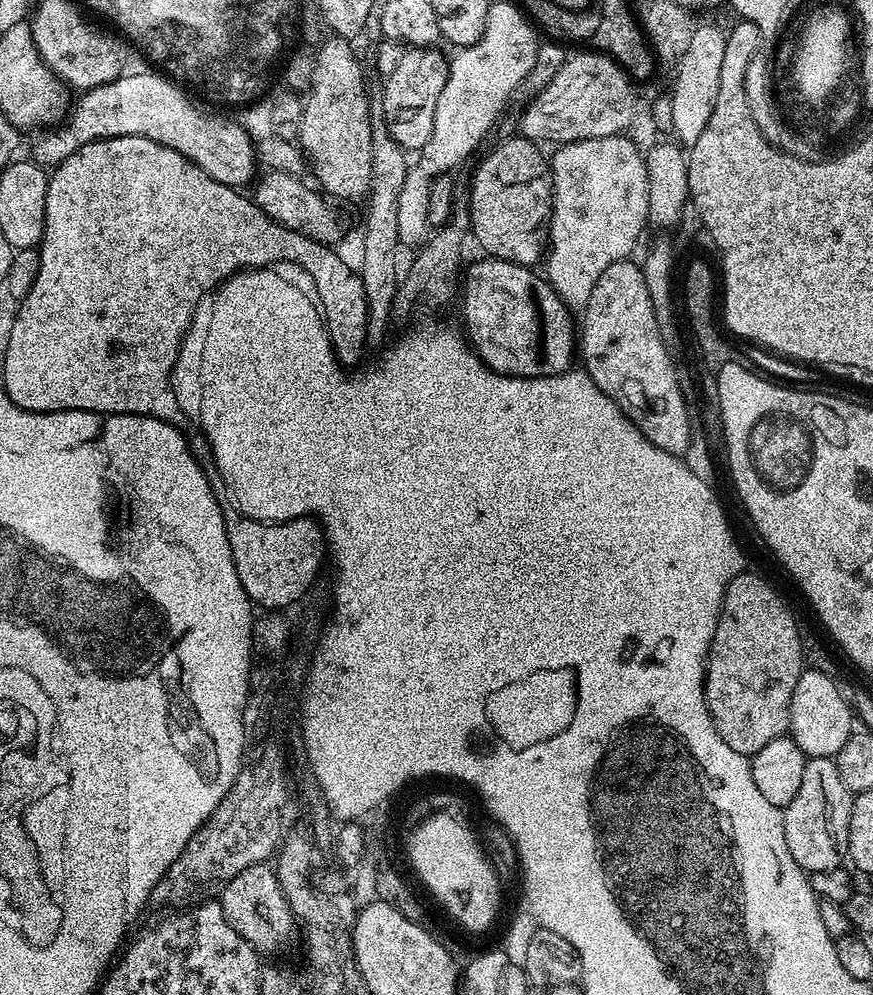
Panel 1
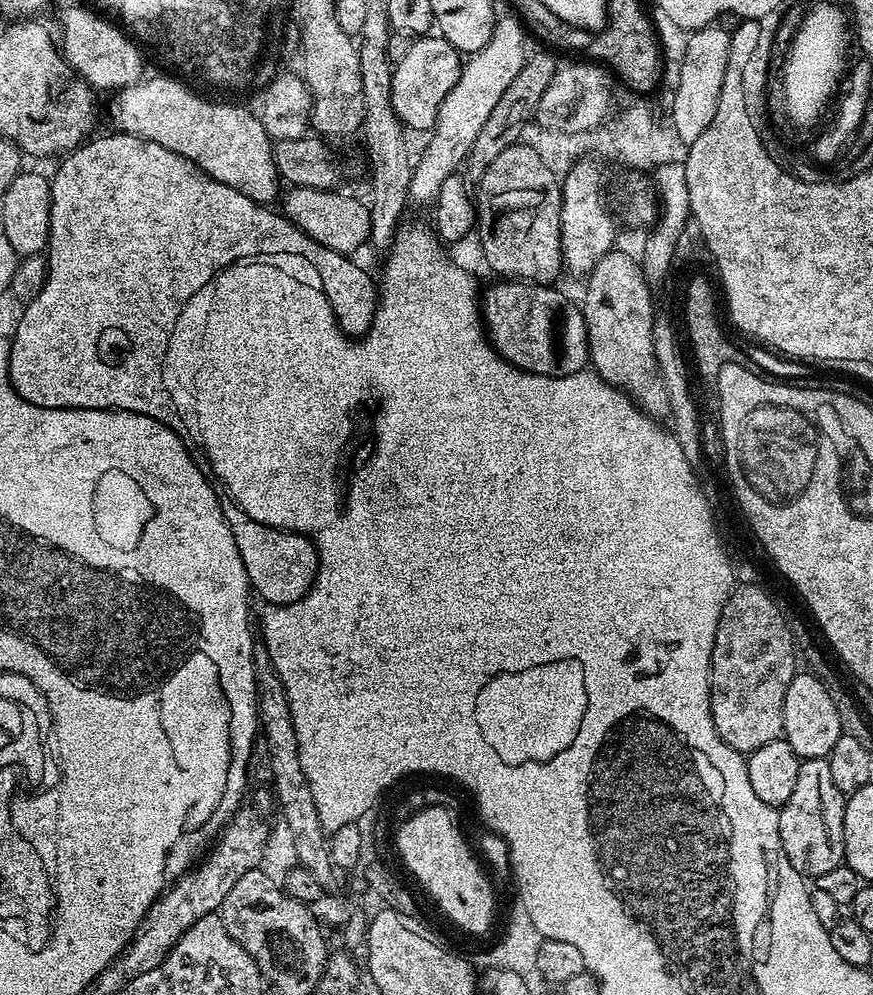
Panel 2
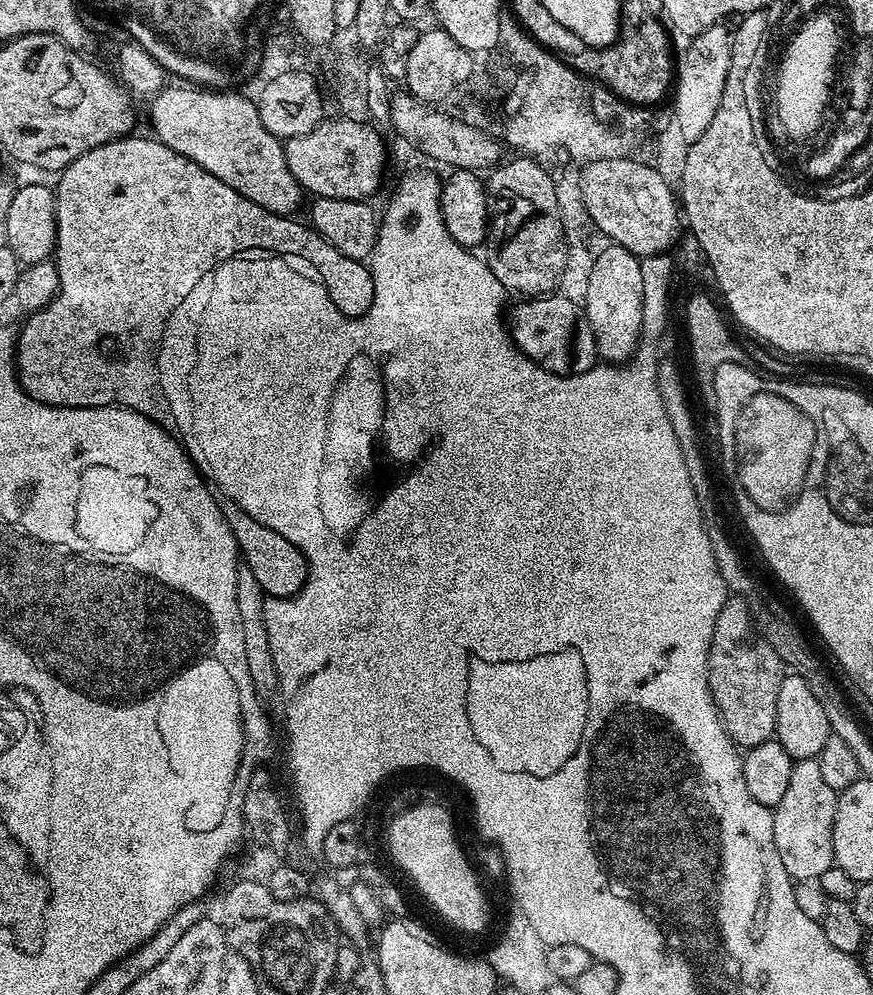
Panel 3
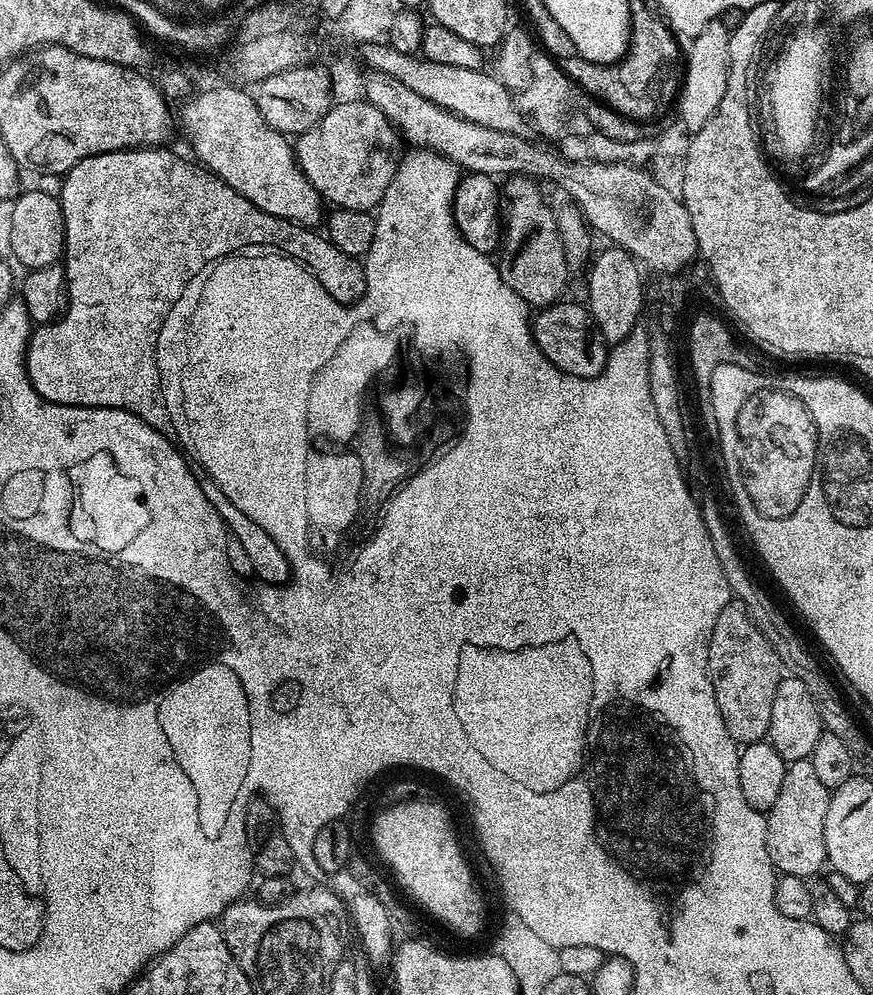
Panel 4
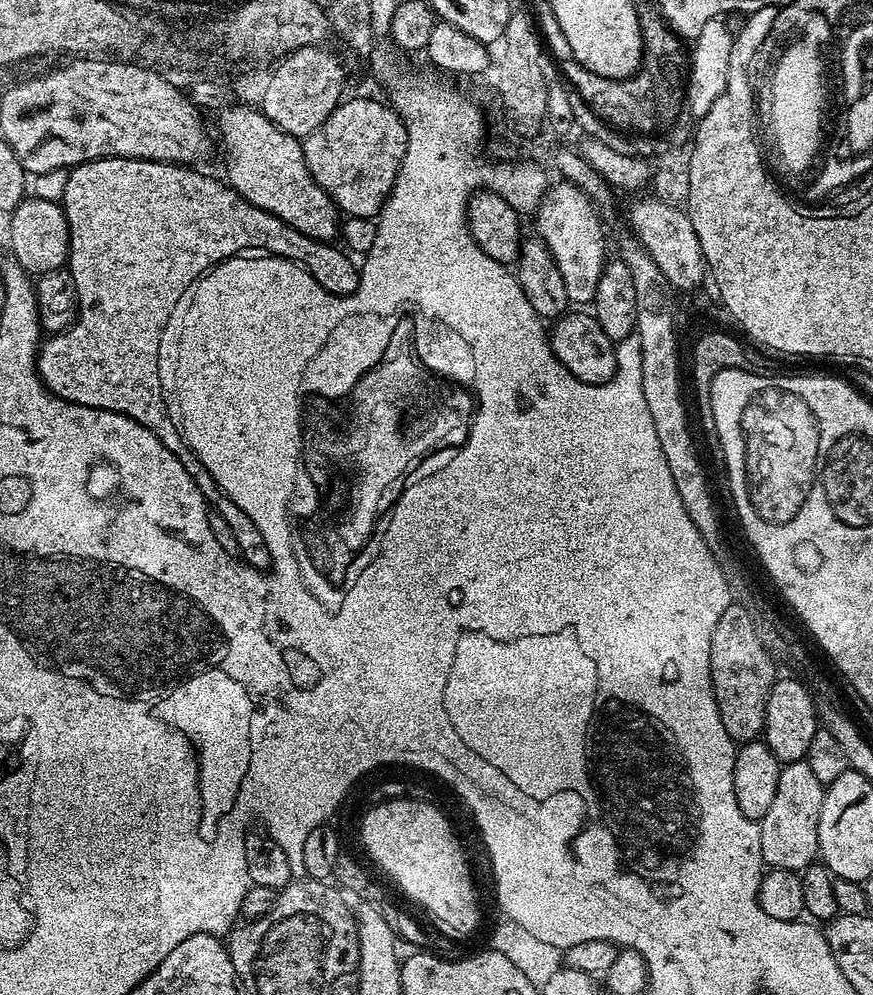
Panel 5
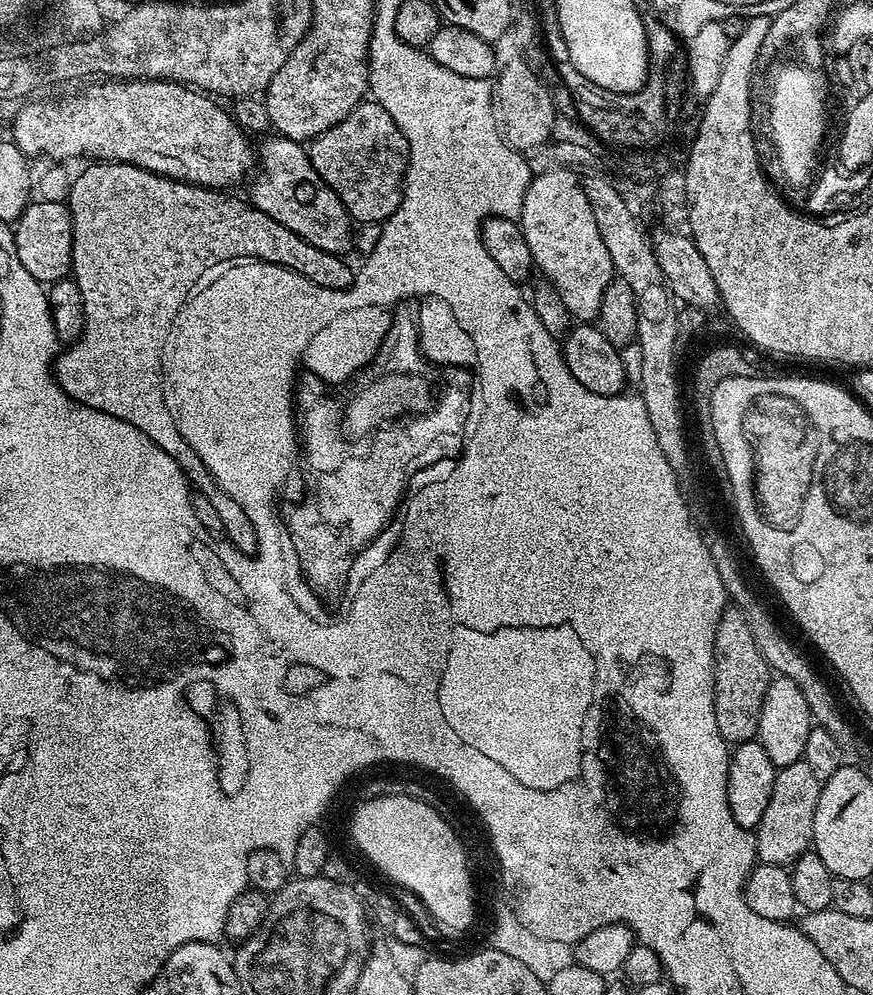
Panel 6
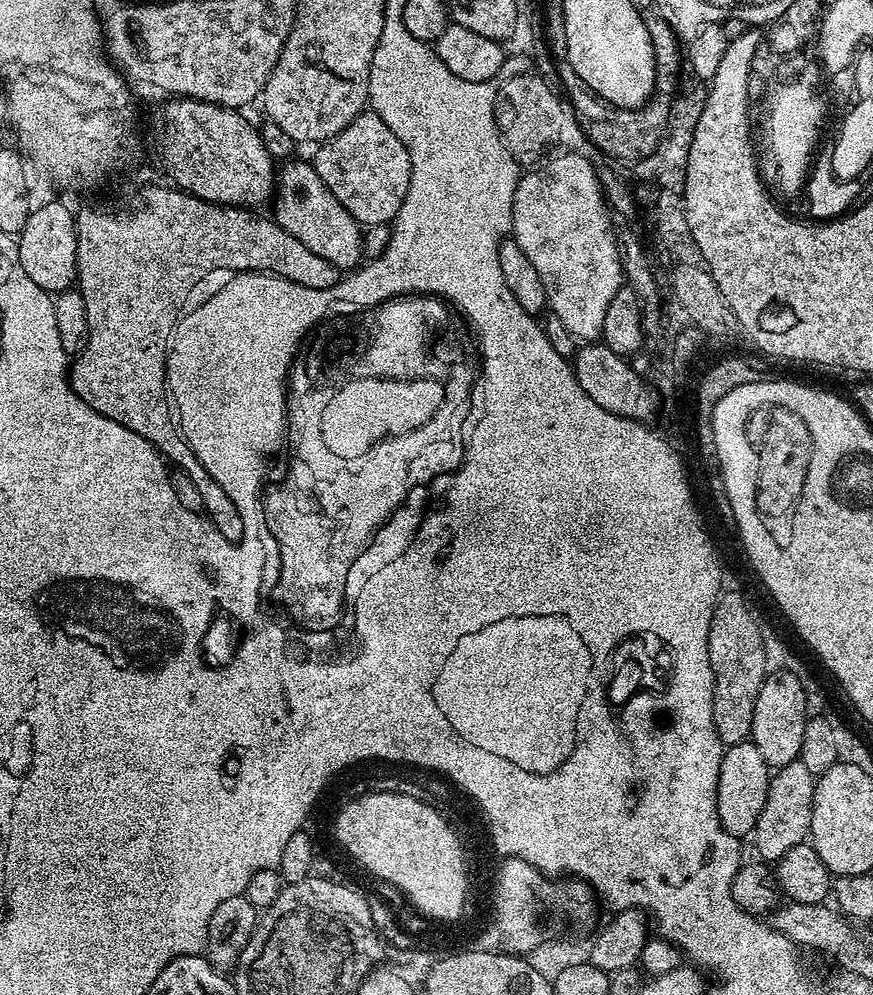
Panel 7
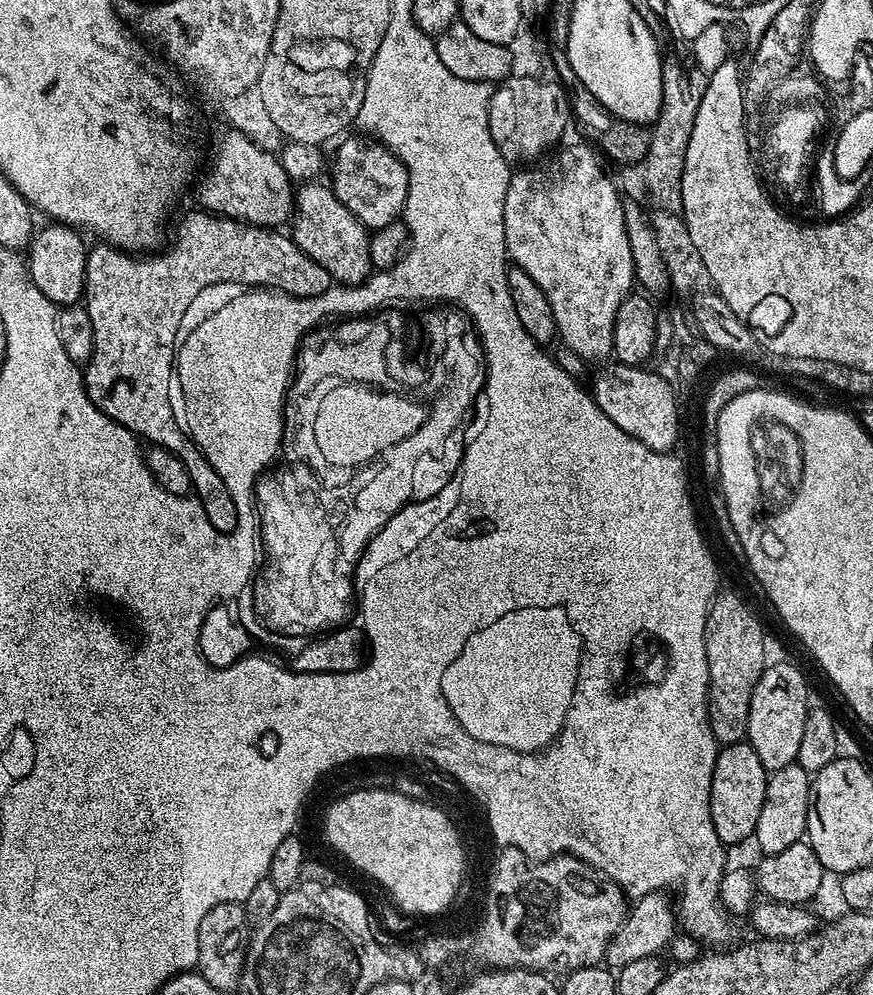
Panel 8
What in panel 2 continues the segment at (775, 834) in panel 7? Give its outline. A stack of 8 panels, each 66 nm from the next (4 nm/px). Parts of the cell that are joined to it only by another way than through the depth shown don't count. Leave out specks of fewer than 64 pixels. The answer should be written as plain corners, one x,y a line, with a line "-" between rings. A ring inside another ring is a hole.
827,759
801,760
790,798
778,809
778,834
790,866
805,878
814,878
844,863
844,801
846,794
834,786

